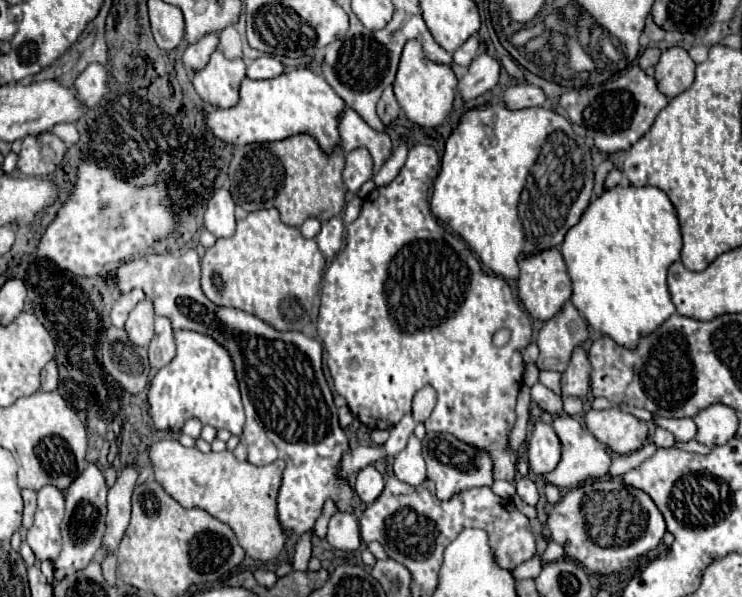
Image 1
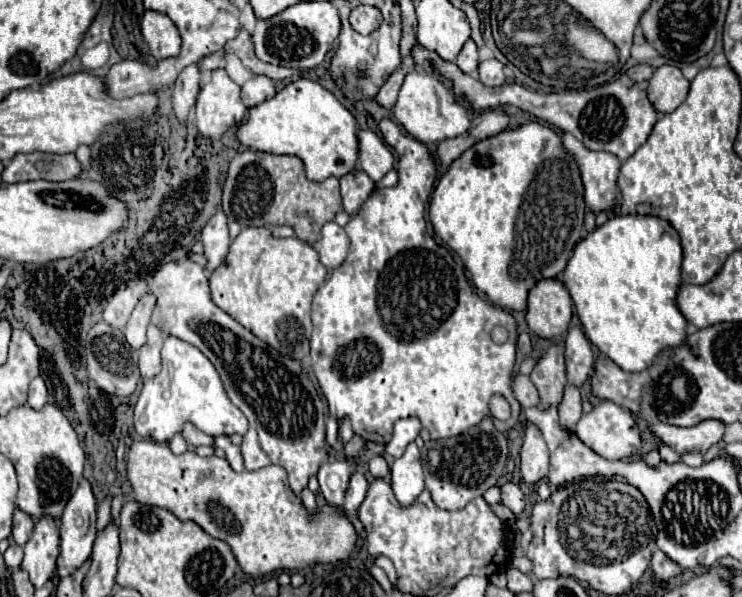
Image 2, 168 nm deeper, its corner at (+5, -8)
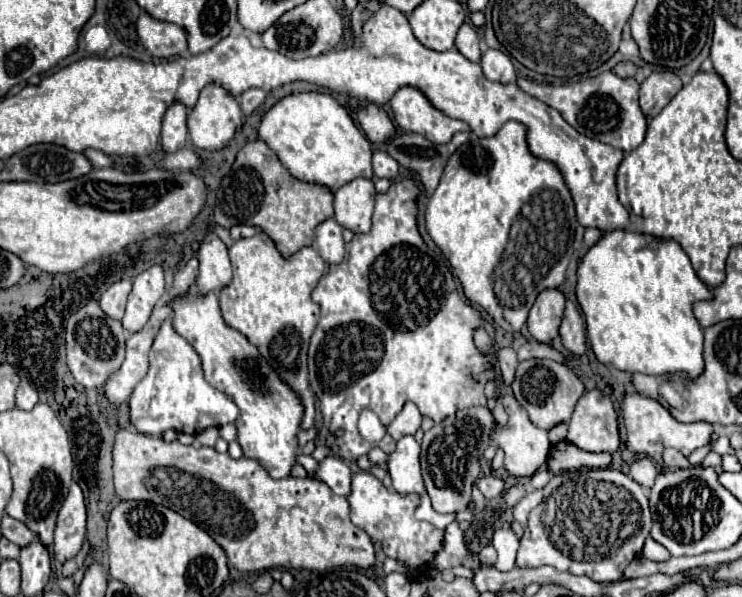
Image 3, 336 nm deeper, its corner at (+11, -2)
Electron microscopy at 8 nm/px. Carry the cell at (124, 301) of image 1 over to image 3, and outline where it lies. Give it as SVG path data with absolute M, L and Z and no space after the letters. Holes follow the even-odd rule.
M120 280L114 282L100 298L100 308L104 310L104 314L108 314L110 318L122 320L124 316L124 306L126 306L126 298L132 290L132 282L130 280Z

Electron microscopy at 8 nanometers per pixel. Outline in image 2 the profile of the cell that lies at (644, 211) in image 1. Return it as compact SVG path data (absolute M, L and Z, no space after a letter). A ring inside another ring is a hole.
M614 216L610 218L604 226L596 228L586 240L578 242L578 246L574 248L574 254L562 274L562 280L576 304L576 312L580 316L580 322L584 326L584 332L588 336L588 340L602 352L606 354L614 364L618 364L622 370L626 372L642 372L646 368L652 366L654 358L660 354L660 350L664 348L674 348L674 346L686 346L686 328L688 328L688 320L682 316L682 312L676 306L676 294L680 290L680 268L682 268L682 246L680 246L680 238L676 234L676 230L666 224L662 218L656 216Z

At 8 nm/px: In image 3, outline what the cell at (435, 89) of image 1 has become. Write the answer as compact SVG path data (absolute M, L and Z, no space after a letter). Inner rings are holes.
M402 86L390 100L396 124L406 130L420 134L436 144L446 144L456 132L470 130L462 120L454 120L434 108L424 92L414 86Z

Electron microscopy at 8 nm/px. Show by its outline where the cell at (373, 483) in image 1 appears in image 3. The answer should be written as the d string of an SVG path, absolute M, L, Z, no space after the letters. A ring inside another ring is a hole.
M330 454L320 462L318 474L322 482L326 482L338 496L348 496L352 488L352 470L350 466L336 454Z

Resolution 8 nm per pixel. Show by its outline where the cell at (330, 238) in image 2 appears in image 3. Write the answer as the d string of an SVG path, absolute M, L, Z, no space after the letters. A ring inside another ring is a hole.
M328 218L320 226L316 226L316 240L314 248L328 264L338 264L344 258L344 238L342 238L342 226Z

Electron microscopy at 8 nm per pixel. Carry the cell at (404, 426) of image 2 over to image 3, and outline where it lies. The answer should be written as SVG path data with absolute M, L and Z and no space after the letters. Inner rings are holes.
M406 402L404 404L404 410L392 420L392 424L388 426L388 434L394 438L394 440L400 440L402 436L408 436L408 434L414 434L418 428L420 428L420 422L422 422L422 416L418 412L418 408L412 404L412 402Z

